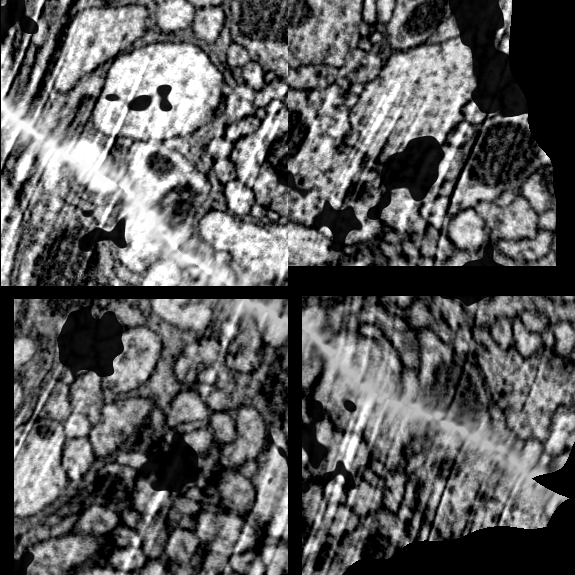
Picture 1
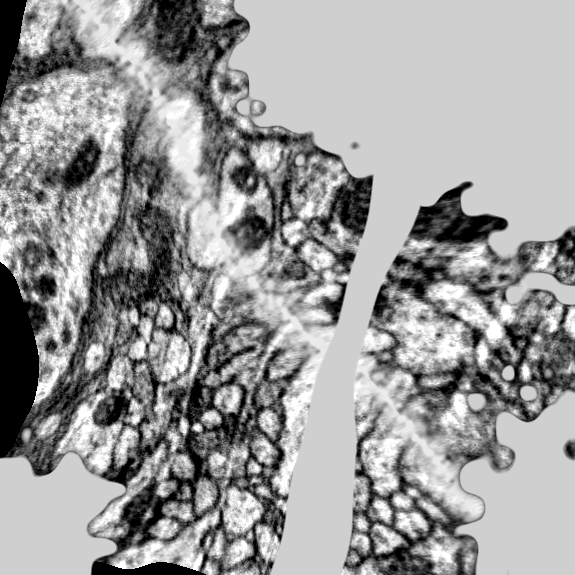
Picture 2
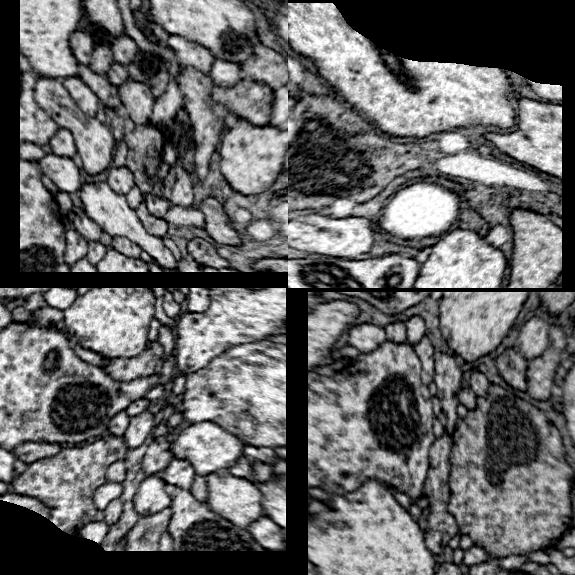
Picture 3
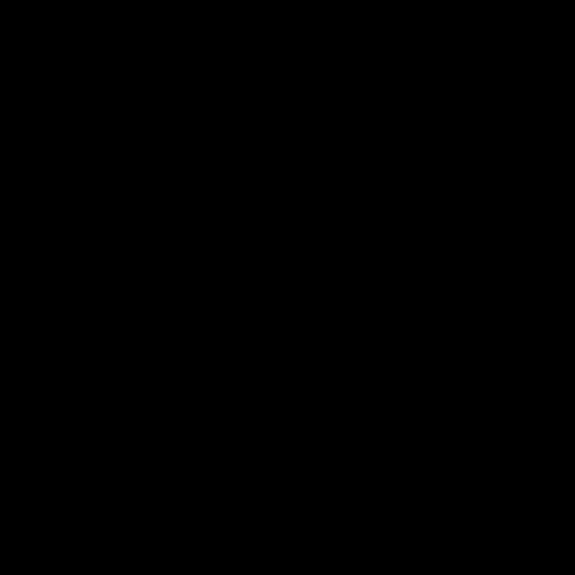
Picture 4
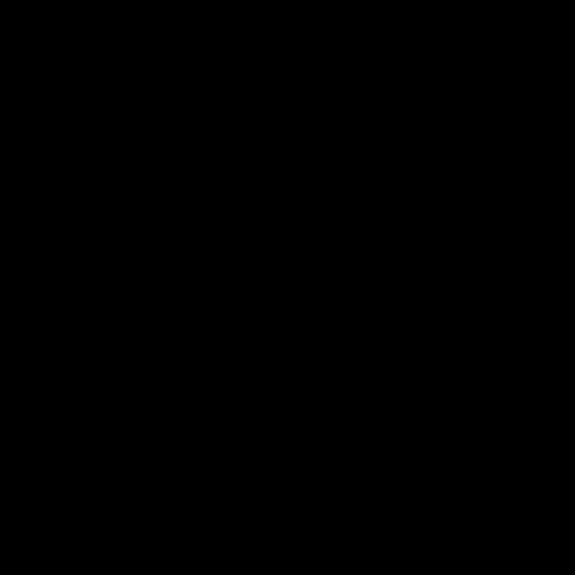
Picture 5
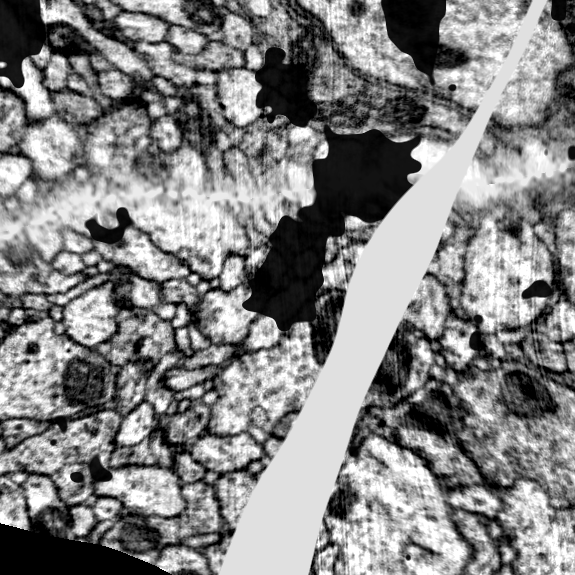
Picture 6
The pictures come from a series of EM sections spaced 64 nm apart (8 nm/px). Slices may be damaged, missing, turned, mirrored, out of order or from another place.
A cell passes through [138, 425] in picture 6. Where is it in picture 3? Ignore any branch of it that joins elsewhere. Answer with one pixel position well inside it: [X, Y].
[138, 428]

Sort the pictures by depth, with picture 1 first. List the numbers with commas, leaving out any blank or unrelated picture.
1, 3, 2, 6

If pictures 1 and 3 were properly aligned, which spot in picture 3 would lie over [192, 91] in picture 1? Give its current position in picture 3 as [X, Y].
[467, 325]

